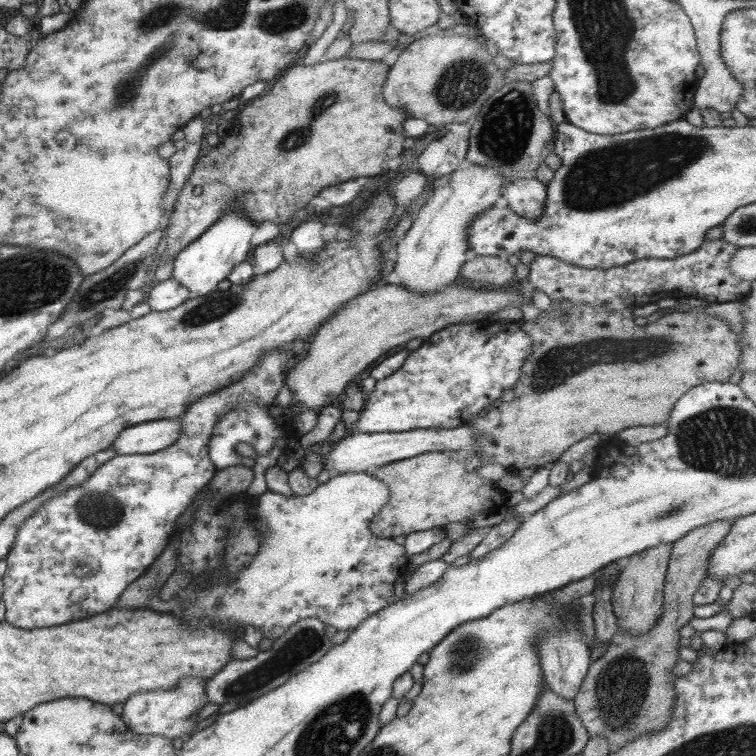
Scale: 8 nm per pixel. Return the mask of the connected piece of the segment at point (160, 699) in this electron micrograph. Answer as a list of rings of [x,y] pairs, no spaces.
[[[181,678],[175,683],[175,688],[167,692],[143,692],[133,694],[123,704],[120,720],[135,734],[159,734],[159,736],[173,740],[173,738],[186,739],[184,735],[191,734],[196,721],[191,721],[193,714],[207,703],[205,697],[205,682],[203,678]]]

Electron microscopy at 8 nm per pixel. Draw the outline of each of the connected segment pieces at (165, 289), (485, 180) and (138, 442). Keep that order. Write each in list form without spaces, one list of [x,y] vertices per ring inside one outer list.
[[[168,278],[159,281],[146,294],[145,300],[149,304],[151,311],[171,310],[179,306],[185,299],[189,299],[192,295],[187,288],[183,288],[179,282]]]
[[[463,159],[457,170],[436,178],[429,197],[412,217],[411,226],[395,246],[392,272],[388,281],[417,292],[431,294],[459,278],[459,269],[470,257],[466,242],[467,225],[499,198],[503,175]]]
[[[178,418],[141,422],[119,432],[110,444],[117,455],[153,454],[171,446],[180,435]]]

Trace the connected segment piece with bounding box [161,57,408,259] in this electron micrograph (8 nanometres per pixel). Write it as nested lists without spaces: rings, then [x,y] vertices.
[[[345,57],[315,65],[293,66],[273,84],[269,94],[253,99],[248,106],[241,106],[227,128],[226,136],[214,147],[205,150],[193,165],[169,215],[164,244],[161,245],[161,259],[177,254],[199,238],[208,226],[225,214],[225,210],[235,210],[256,225],[261,222],[280,225],[288,222],[289,214],[303,208],[305,202],[309,202],[319,190],[387,170],[387,160],[399,156],[404,150],[401,144],[405,138],[400,124],[408,118],[405,110],[387,106],[383,101],[382,89],[388,70],[381,61]]]

